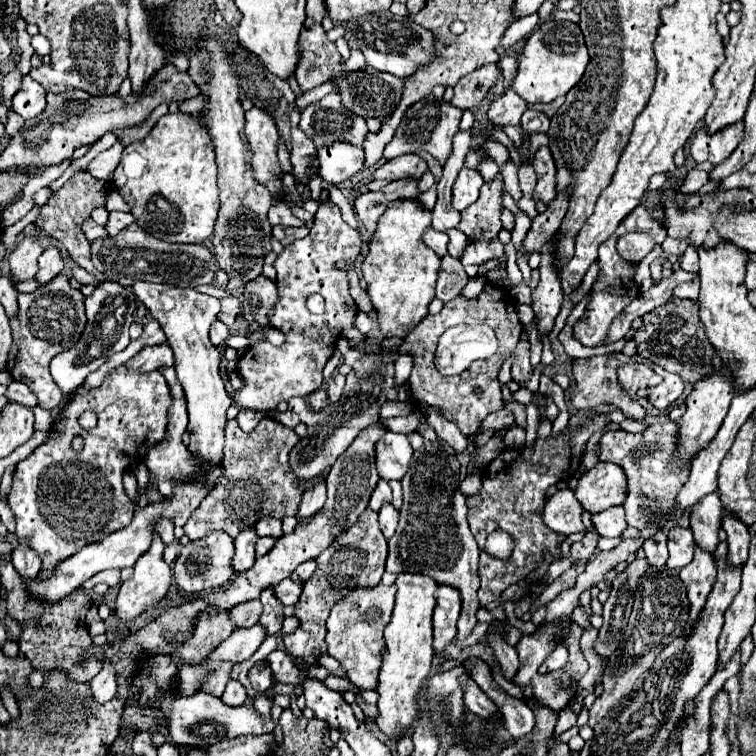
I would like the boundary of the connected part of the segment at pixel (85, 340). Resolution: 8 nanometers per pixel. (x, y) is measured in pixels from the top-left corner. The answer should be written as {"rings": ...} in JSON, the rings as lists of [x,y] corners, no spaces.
{"rings":[[[107,280],[99,284],[95,292],[85,300],[85,310],[87,310],[89,324],[87,330],[83,332],[83,338],[79,340],[79,346],[73,346],[65,354],[59,354],[55,362],[51,362],[51,376],[61,388],[61,392],[67,396],[73,394],[85,382],[85,378],[91,372],[95,372],[109,356],[127,348],[127,344],[131,342],[129,326],[135,320],[137,302],[131,288],[109,288],[109,280]]]}

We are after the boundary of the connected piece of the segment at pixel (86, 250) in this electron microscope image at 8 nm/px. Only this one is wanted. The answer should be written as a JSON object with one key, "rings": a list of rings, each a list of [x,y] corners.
{"rings":[[[77,172],[69,182],[65,182],[65,186],[61,190],[57,190],[49,200],[47,204],[41,208],[41,214],[37,216],[35,220],[35,226],[39,230],[43,230],[47,236],[53,236],[57,238],[65,248],[67,252],[71,254],[71,258],[85,270],[89,272],[97,272],[93,262],[91,262],[91,246],[89,246],[89,240],[85,238],[81,226],[87,218],[91,218],[91,212],[97,208],[97,206],[105,206],[107,202],[107,196],[109,196],[109,182],[105,180],[97,180],[93,178],[89,172]]]}

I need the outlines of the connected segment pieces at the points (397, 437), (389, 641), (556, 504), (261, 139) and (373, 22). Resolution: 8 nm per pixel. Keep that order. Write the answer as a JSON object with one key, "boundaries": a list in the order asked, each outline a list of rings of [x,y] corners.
{"boundaries":[[[[387,432],[375,446],[377,472],[383,480],[401,480],[407,472],[414,450],[404,434]]],[[[403,572],[395,580],[397,594],[395,594],[395,608],[391,622],[385,628],[385,658],[379,672],[379,718],[377,726],[385,736],[401,736],[401,730],[413,724],[417,716],[417,692],[425,686],[425,680],[431,670],[433,660],[433,628],[431,618],[435,610],[435,592],[439,582],[425,574]]],[[[571,488],[559,490],[547,498],[543,510],[543,522],[557,534],[577,534],[585,532],[585,524],[581,520],[583,506],[575,498]]],[[[257,106],[245,112],[245,136],[249,140],[251,152],[253,152],[253,168],[255,168],[255,178],[263,182],[273,198],[279,198],[283,192],[279,176],[283,174],[277,162],[277,124],[275,118]]],[[[393,12],[365,14],[363,18],[353,18],[345,22],[345,38],[351,48],[359,48],[365,54],[367,66],[379,72],[391,72],[395,76],[415,74],[419,66],[427,66],[435,58],[435,34],[409,16],[395,16]]]]}

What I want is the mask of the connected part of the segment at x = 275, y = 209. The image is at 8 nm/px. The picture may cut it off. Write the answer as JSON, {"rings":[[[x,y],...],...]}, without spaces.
{"rings":[[[281,202],[273,204],[271,210],[269,210],[269,224],[271,226],[277,226],[277,224],[283,224],[283,226],[303,226],[305,222],[301,222],[299,218],[295,218],[287,206],[283,206]]]}

